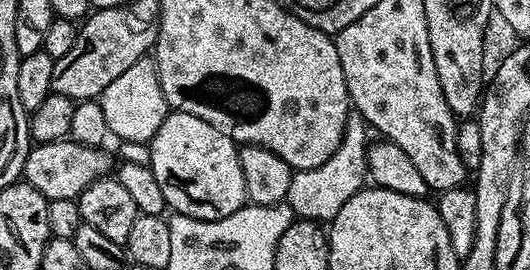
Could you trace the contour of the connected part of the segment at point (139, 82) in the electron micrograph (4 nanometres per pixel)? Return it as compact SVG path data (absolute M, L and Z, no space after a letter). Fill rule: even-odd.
M150 58L132 62L132 66L128 66L128 70L124 70L124 74L120 74L120 78L114 79L108 90L102 92L100 103L104 110L106 131L111 137L119 136L130 144L149 145L168 111L157 64Z

